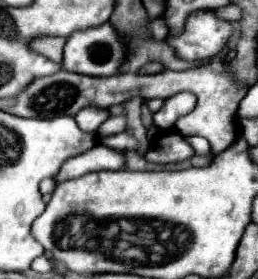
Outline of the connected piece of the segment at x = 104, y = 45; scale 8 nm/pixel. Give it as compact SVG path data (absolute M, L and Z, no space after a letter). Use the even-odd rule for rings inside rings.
M104 23L90 31L76 31L68 37L64 47L62 67L70 73L88 77L110 77L116 73L124 59L124 45L118 33Z

